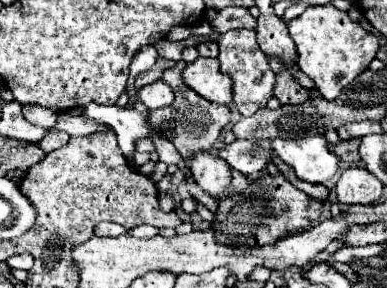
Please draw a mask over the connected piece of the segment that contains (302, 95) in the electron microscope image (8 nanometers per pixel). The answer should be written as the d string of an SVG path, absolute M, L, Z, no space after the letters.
M276 75L274 97L278 97L282 105L294 105L294 103L304 103L308 91L302 91L302 87L298 87L298 83L290 79L290 75Z

